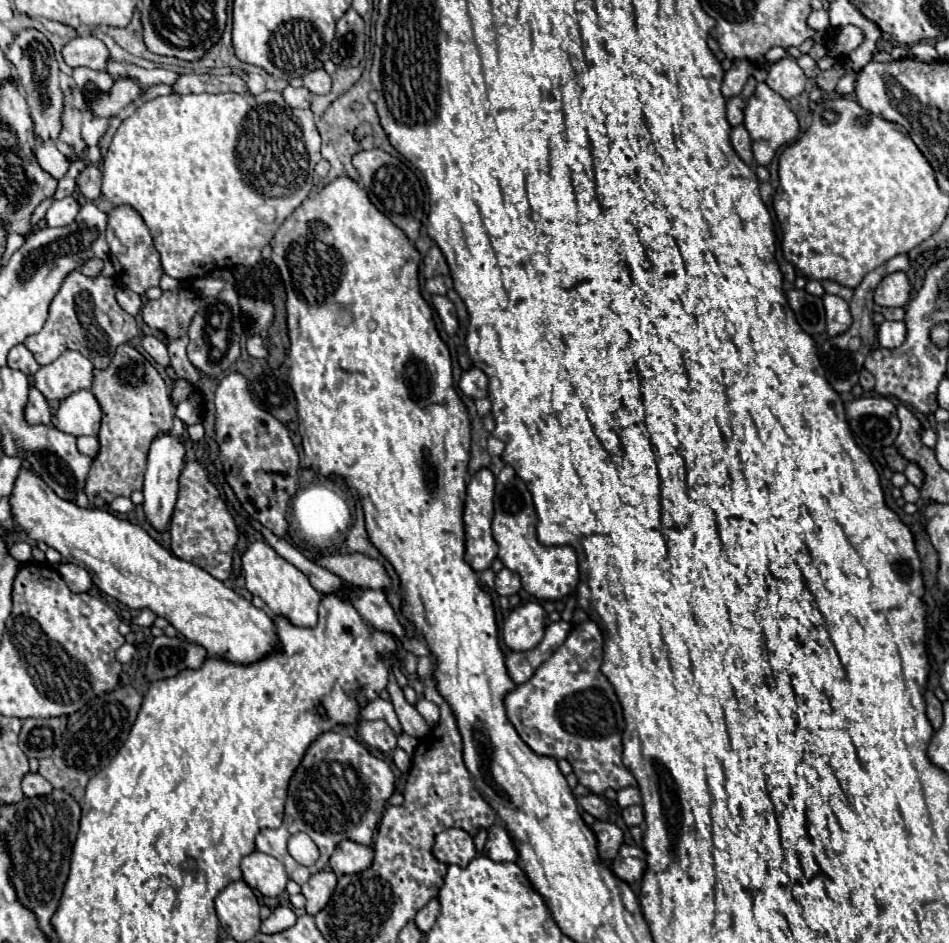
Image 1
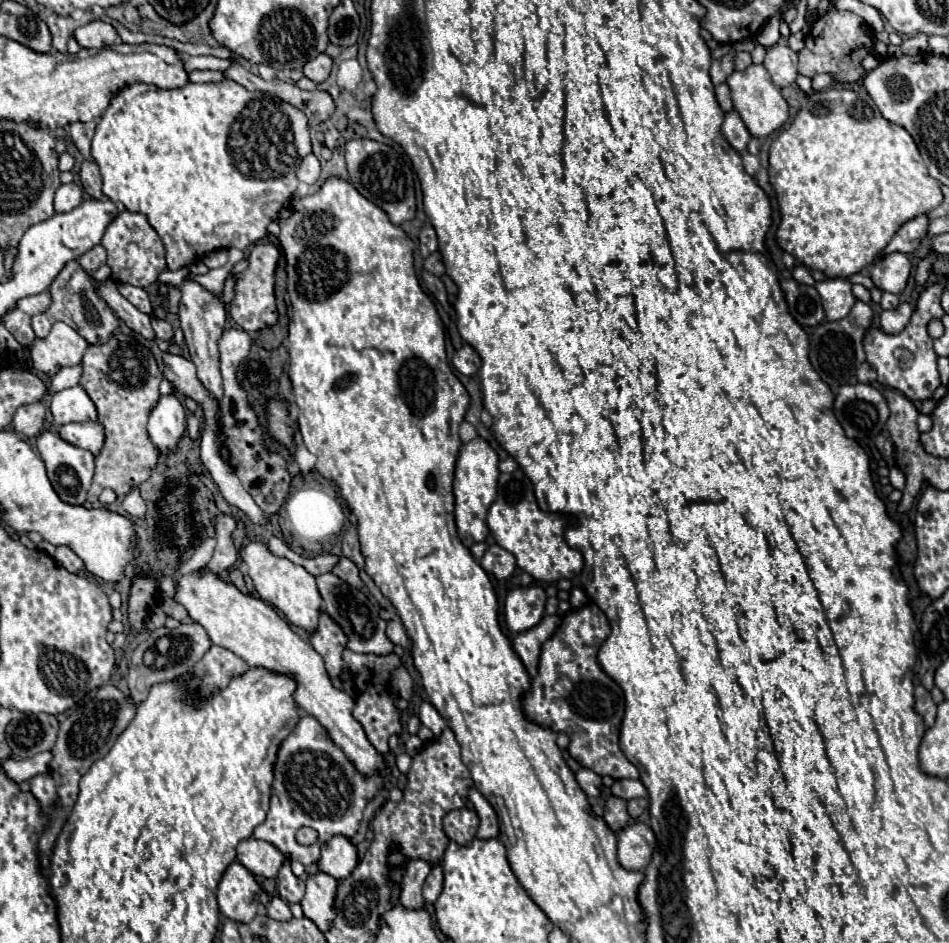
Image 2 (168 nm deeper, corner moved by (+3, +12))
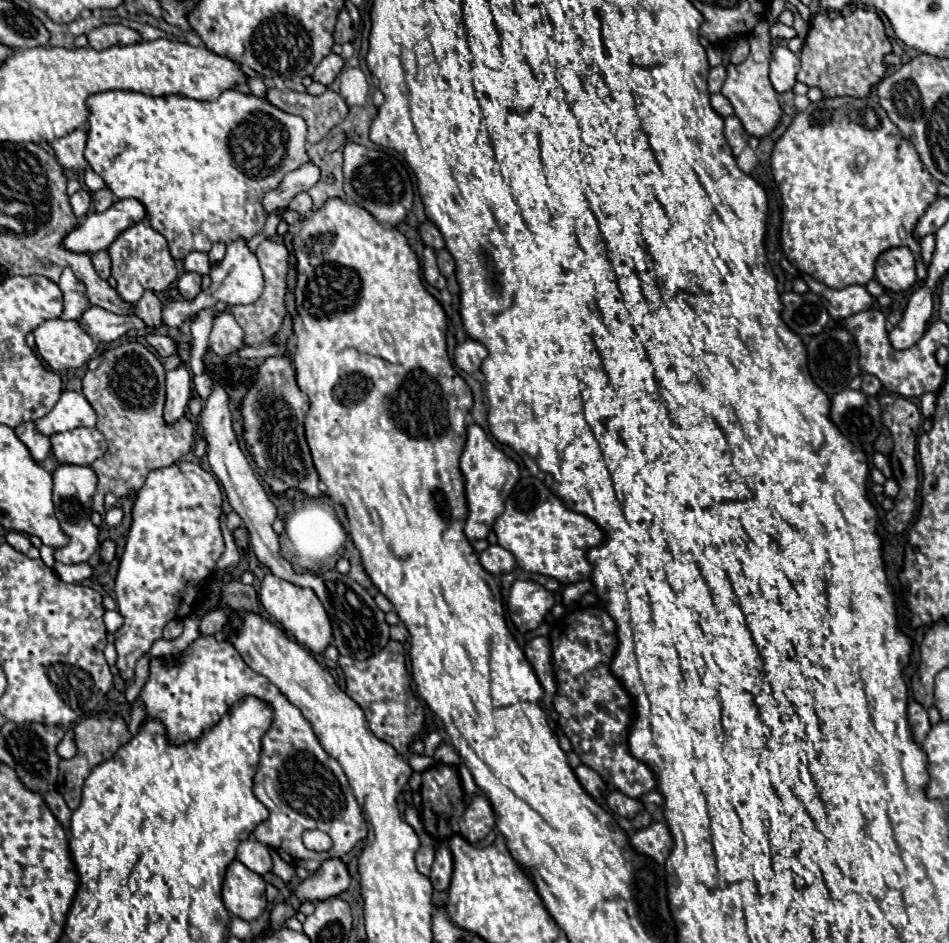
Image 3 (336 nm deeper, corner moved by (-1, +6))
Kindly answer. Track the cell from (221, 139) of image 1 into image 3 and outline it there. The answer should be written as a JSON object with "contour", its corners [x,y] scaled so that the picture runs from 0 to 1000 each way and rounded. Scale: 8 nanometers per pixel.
{"contour":[[[240,94],[236,97],[228,107],[207,107],[207,105],[198,105],[198,103],[188,103],[188,101],[177,101],[177,103],[156,103],[143,97],[110,97],[110,99],[101,99],[93,105],[93,113],[95,113],[95,126],[93,126],[93,152],[91,152],[91,160],[89,166],[93,171],[93,175],[112,192],[114,200],[124,209],[124,211],[135,211],[141,209],[145,211],[152,220],[154,220],[154,228],[158,239],[175,251],[179,268],[185,277],[194,277],[198,268],[202,266],[211,266],[211,268],[219,268],[223,264],[226,258],[234,256],[238,260],[242,260],[244,256],[251,253],[266,253],[268,249],[274,249],[278,243],[278,236],[282,232],[282,226],[276,217],[276,211],[280,205],[289,203],[297,190],[301,188],[301,183],[314,179],[316,175],[320,175],[325,171],[325,147],[322,147],[322,130],[320,126],[316,126],[314,122],[306,122],[299,120],[297,116],[285,111],[280,105],[274,105],[266,99],[257,101],[253,97]]]}

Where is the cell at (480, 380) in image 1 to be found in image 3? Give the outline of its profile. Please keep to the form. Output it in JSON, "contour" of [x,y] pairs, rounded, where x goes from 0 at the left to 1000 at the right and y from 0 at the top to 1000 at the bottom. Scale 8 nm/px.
{"contour":[[[491,359],[489,364],[485,364],[478,372],[478,385],[491,393],[491,396],[499,396],[506,391],[508,383],[512,381],[514,372],[512,368],[506,364],[506,362],[499,362],[499,359]]]}

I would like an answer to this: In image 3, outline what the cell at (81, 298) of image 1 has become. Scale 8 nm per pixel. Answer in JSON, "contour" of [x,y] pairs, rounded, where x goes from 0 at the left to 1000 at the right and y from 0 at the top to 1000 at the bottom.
{"contour":[[[70,283],[65,287],[61,304],[67,311],[67,330],[65,330],[63,338],[67,338],[67,340],[82,340],[84,343],[86,332],[97,326],[95,319],[93,319],[93,313],[91,313],[91,302],[86,298],[82,298],[78,294],[78,290]]]}

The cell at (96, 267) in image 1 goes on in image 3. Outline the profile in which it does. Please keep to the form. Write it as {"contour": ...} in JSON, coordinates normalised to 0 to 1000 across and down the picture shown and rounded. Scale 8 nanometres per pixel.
{"contour":[[[103,266],[101,270],[97,270],[97,281],[107,296],[116,294],[116,270],[114,270],[114,266]]]}

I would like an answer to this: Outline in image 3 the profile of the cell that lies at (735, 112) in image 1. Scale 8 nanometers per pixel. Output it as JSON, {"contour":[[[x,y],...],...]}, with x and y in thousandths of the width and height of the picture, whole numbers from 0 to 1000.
{"contour":[[[752,99],[752,101],[750,101],[750,113],[752,113],[752,118],[754,118],[759,124],[767,124],[767,122],[773,120],[773,118],[771,118],[771,111],[767,109],[767,105],[765,105],[761,99]]]}

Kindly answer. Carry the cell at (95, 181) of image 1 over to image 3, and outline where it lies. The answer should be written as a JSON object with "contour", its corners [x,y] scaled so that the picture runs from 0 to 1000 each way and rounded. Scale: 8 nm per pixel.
{"contour":[[[103,200],[103,203],[99,203],[97,205],[97,215],[99,215],[101,224],[112,224],[120,215],[118,203],[116,200]]]}

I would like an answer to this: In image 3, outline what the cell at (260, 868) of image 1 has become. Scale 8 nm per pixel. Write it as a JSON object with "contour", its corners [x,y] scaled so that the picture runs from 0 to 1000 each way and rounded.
{"contour":[[[259,890],[251,896],[251,913],[255,913],[263,924],[280,928],[287,924],[285,900],[270,890]]]}

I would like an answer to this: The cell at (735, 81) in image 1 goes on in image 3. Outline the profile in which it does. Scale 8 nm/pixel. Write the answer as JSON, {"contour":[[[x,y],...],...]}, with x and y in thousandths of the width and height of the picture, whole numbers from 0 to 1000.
{"contour":[[[763,69],[750,71],[748,80],[746,80],[746,94],[748,94],[748,99],[757,99],[761,94],[763,84],[765,84],[765,71]]]}

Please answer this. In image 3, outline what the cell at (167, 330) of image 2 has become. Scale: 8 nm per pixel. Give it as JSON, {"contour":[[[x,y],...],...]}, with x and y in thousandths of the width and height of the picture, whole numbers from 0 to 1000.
{"contour":[[[154,309],[154,311],[152,311],[152,317],[148,317],[148,319],[143,321],[143,336],[148,336],[148,338],[154,343],[154,347],[169,349],[169,347],[171,347],[169,332],[171,332],[171,321],[169,321],[169,317],[166,317],[160,309]]]}

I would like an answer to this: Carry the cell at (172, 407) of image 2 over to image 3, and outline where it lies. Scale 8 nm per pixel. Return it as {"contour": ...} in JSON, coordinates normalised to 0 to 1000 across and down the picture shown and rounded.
{"contour":[[[188,389],[175,398],[175,429],[173,429],[173,446],[177,451],[188,449],[198,432],[202,421],[200,396],[194,389]]]}

